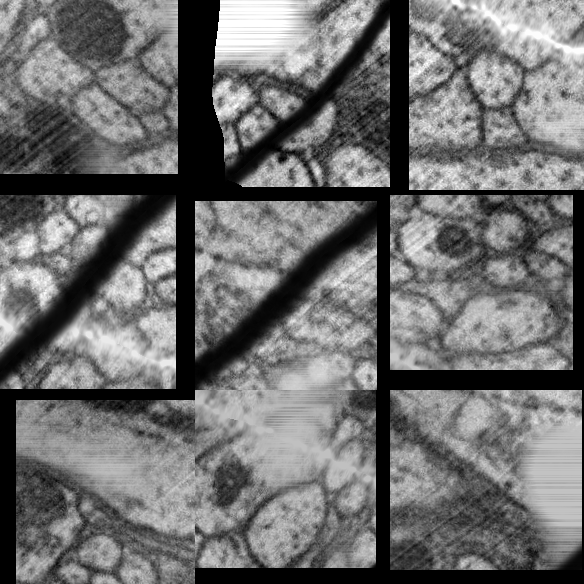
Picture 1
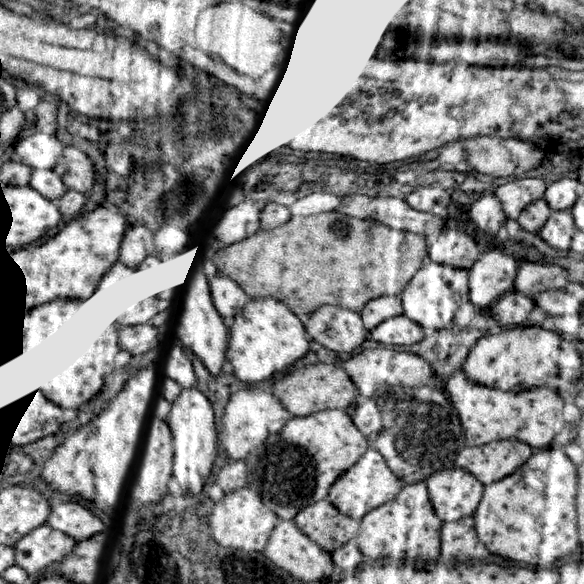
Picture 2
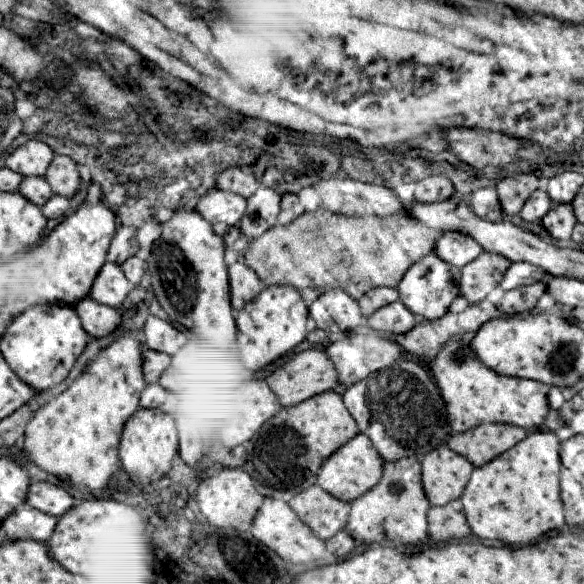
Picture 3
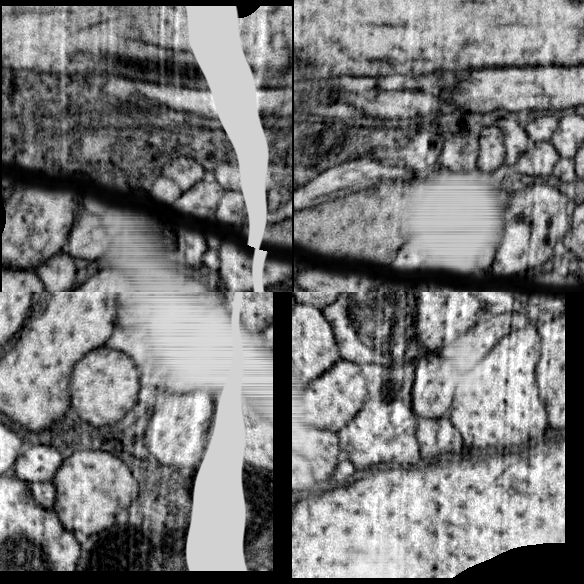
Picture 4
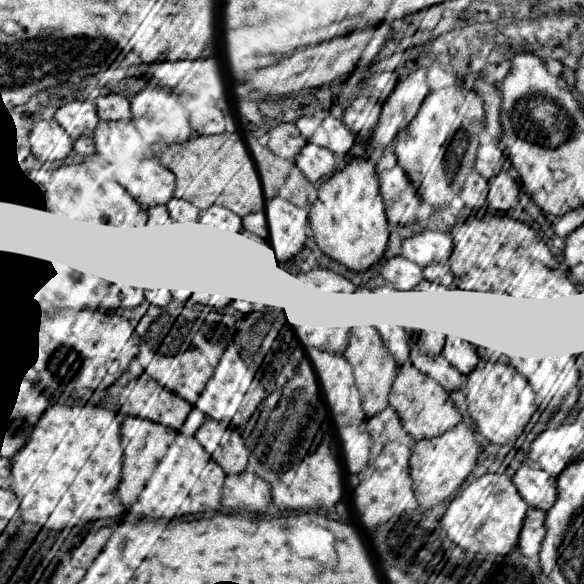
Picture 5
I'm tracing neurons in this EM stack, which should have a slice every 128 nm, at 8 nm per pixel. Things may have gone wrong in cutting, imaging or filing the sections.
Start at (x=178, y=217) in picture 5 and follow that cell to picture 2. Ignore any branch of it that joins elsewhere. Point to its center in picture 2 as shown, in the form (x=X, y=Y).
(x=493, y=274)

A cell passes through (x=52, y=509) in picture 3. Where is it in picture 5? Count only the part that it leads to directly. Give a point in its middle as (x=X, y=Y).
(x=540, y=489)

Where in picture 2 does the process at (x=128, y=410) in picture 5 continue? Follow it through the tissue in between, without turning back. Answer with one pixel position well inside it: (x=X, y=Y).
(x=488, y=464)

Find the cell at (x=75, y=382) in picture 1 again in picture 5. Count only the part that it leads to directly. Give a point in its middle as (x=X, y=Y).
(x=426, y=410)

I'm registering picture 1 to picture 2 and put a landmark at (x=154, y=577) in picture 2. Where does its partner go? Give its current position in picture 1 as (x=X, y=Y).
(x=377, y=139)

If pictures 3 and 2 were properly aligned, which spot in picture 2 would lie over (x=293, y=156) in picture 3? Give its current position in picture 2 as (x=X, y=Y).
(x=285, y=167)

